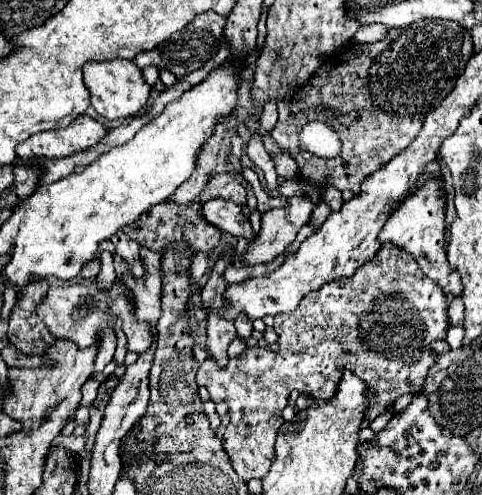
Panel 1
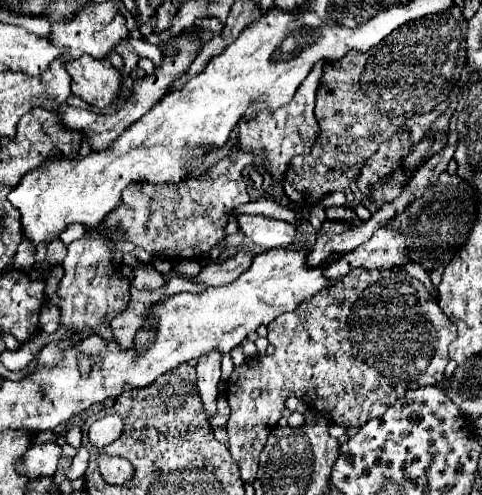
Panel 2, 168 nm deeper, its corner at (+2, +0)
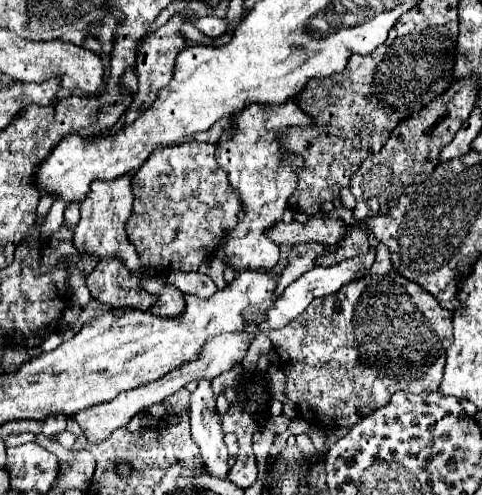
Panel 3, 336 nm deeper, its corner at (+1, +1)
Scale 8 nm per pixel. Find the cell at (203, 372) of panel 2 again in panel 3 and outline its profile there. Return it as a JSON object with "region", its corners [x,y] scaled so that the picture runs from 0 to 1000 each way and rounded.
{"region":[[[417,766],[413,782],[396,798],[396,879],[400,891],[417,907],[417,935],[425,939],[425,952],[442,964],[467,968],[475,956],[475,915],[467,899],[467,875],[459,867],[459,838],[450,834],[446,818],[446,794],[438,786],[434,766]]]}

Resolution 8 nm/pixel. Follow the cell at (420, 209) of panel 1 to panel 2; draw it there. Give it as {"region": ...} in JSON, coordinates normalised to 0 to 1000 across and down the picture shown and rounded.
{"region":[[[788,461],[763,489],[755,489],[755,497],[743,497],[739,505],[689,529],[689,537],[672,545],[672,558],[680,562],[680,570],[693,574],[734,541],[797,545],[797,541],[834,537],[846,529],[838,485],[842,485],[838,473],[826,473],[813,461]]]}

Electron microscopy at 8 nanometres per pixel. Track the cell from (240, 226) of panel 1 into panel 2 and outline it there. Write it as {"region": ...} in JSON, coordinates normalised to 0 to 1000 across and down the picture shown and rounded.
{"region":[[[494,436],[494,457],[527,493],[552,505],[573,497],[614,497],[614,489],[622,489],[618,461],[602,448],[552,436]]]}

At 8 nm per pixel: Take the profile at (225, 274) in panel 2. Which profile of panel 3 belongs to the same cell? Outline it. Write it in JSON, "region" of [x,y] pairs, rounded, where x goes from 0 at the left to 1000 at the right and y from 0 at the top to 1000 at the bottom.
{"region":[[[355,547],[346,556],[346,568],[376,592],[400,592],[417,604],[434,604],[450,588],[442,564],[434,564],[434,556],[413,547]]]}

